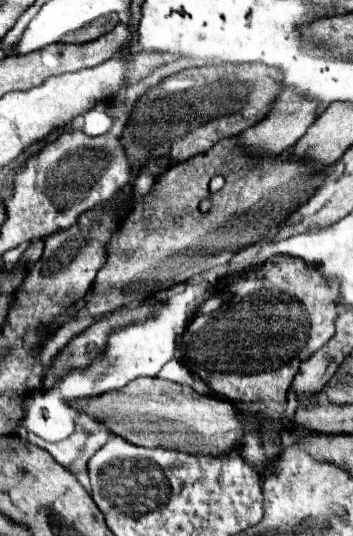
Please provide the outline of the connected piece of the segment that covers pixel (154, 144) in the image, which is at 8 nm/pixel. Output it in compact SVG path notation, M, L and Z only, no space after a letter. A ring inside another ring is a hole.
M224 63L224 65L212 65L212 67L196 67L196 69L184 69L176 75L166 77L134 105L130 119L126 121L122 141L128 153L128 161L132 161L132 171L138 175L140 165L144 165L148 157L172 157L172 165L176 165L212 147L218 139L240 135L242 131L256 125L268 115L270 107L274 105L280 93L280 79L282 79L282 73L278 69L266 67L262 63L240 63L240 65ZM250 109L254 111L254 117L248 117Z

